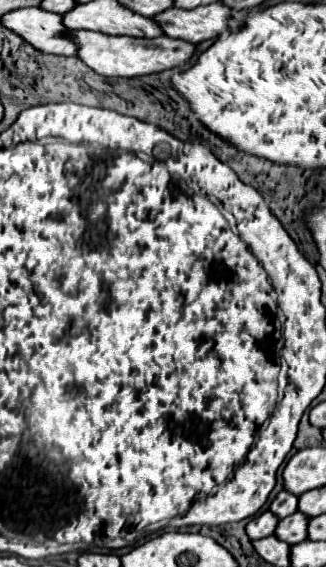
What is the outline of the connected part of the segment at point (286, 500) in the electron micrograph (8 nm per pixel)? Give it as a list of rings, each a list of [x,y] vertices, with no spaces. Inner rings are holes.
[[[282,490],[282,492],[274,498],[274,502],[270,504],[270,512],[272,512],[274,516],[278,516],[278,518],[286,518],[286,516],[290,516],[290,514],[296,512],[296,506],[298,506],[298,498],[296,498],[294,494]]]

